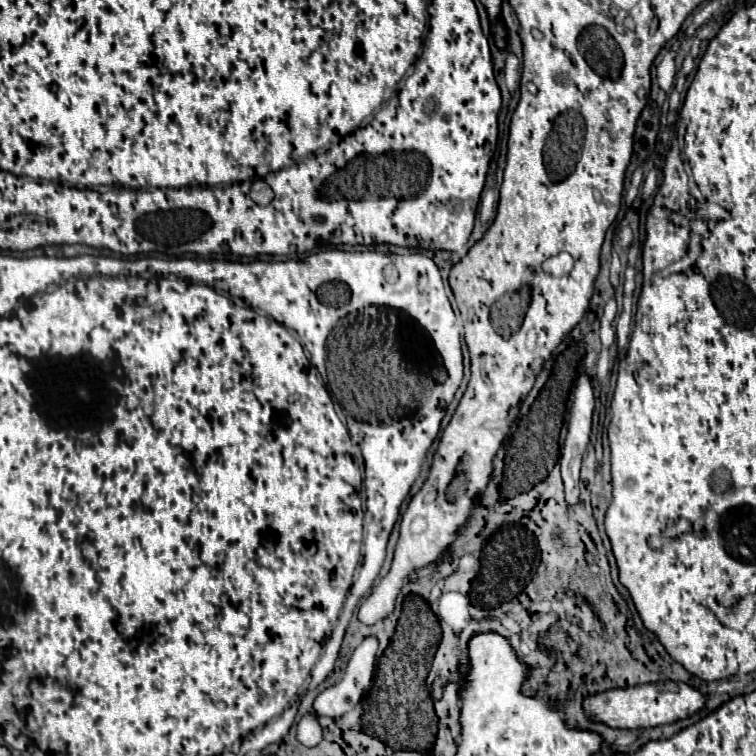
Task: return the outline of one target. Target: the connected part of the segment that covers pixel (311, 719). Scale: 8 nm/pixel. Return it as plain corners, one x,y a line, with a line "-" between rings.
304,714
304,716
300,718
296,738
298,738
300,744
304,744
304,746
308,746
308,748
316,746
316,744
322,740
322,726
320,726
316,714

